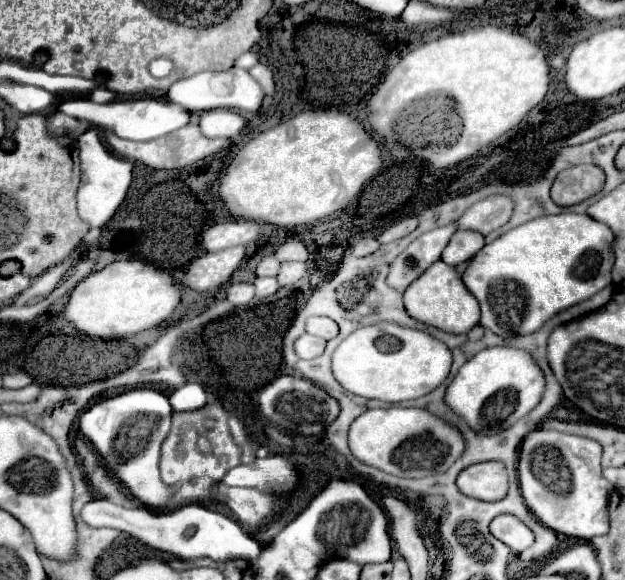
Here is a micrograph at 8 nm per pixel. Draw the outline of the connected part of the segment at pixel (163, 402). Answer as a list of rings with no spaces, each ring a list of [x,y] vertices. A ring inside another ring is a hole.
[[[148,387],[100,401],[80,415],[80,431],[104,457],[106,467],[112,469],[122,485],[150,509],[160,509],[172,495],[172,489],[162,483],[158,471],[160,445],[170,431],[170,415],[172,407],[168,397]]]

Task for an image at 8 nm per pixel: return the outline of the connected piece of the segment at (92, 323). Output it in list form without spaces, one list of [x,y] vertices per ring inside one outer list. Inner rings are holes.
[[[142,259],[114,261],[102,271],[90,273],[70,293],[70,301],[64,309],[64,317],[82,333],[102,339],[130,337],[144,329],[158,327],[178,307],[182,297],[182,285],[174,281],[170,273],[158,269]]]

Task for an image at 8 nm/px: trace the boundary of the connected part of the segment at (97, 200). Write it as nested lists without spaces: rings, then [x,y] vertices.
[[[88,129],[78,137],[78,149],[82,169],[82,179],[78,187],[78,215],[90,227],[102,227],[112,219],[112,215],[126,197],[128,185],[132,183],[132,161],[110,155],[106,147],[100,143],[96,129]]]

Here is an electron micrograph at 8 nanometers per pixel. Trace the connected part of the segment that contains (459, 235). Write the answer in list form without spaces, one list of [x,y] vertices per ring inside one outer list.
[[[456,231],[442,253],[442,261],[450,265],[460,265],[472,259],[484,247],[484,235],[476,231]]]

